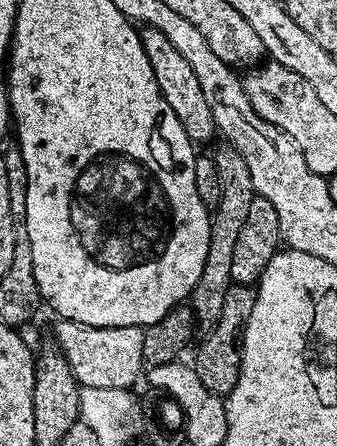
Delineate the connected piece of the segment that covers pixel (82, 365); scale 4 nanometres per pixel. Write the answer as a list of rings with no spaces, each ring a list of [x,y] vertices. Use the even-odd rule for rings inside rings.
[[[60,319],[57,324],[54,342],[66,361],[70,361],[70,369],[80,386],[131,388],[139,375],[141,378],[146,367],[142,357],[143,327],[91,327],[73,319]]]

